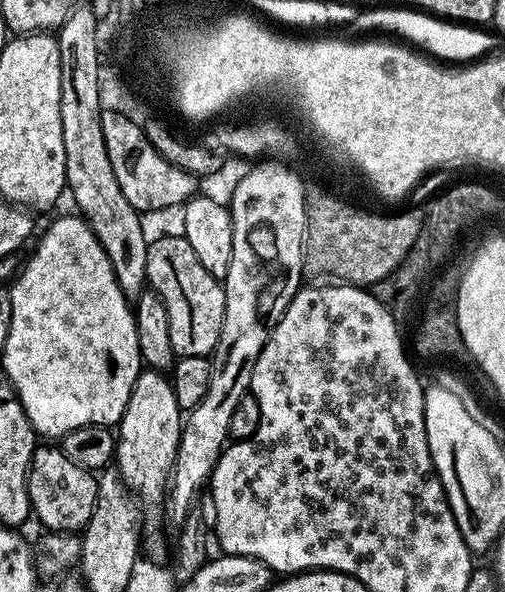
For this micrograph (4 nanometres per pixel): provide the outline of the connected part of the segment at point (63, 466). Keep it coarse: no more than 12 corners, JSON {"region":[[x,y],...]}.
{"region":[[57,445],[30,458],[33,517],[47,531],[81,531],[95,475]]}

